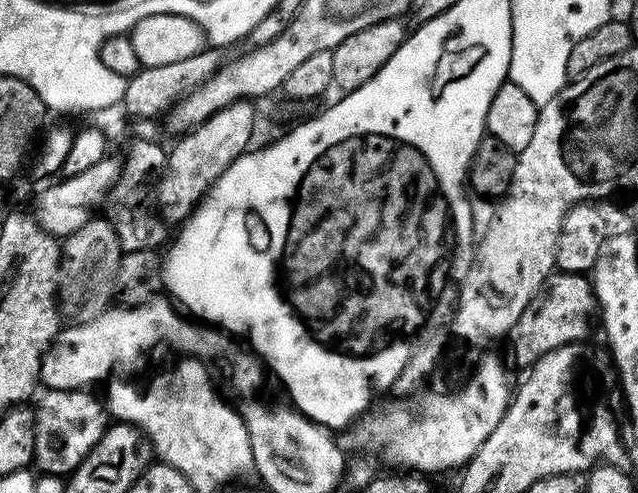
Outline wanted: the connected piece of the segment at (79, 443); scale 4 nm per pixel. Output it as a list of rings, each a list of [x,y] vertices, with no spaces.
[[[53,388],[38,405],[36,417],[36,439],[34,440],[34,448],[36,456],[34,459],[35,465],[40,465],[39,468],[43,473],[54,474],[57,476],[67,476],[72,471],[78,468],[78,464],[82,464],[82,460],[94,448],[94,444],[98,444],[98,440],[104,435],[104,431],[110,425],[110,414],[106,409],[105,403],[100,402],[92,395],[93,391],[88,388],[79,390],[62,390]]]

